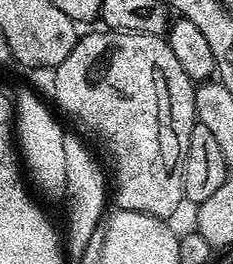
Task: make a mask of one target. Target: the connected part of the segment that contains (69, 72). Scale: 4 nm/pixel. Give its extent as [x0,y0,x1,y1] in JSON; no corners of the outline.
[52,32,196,220]

